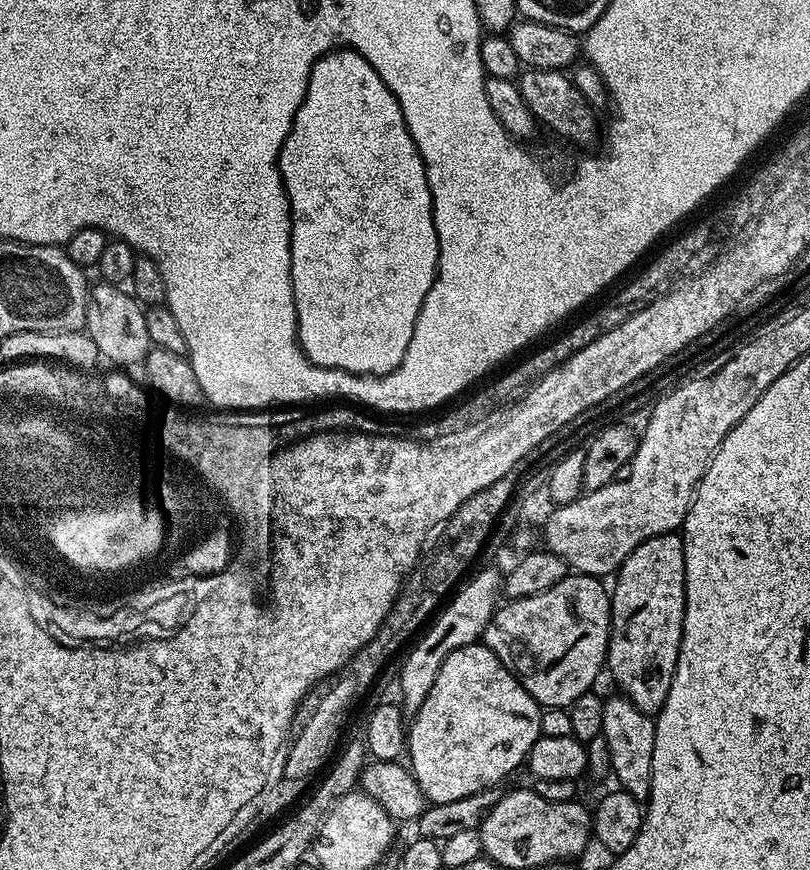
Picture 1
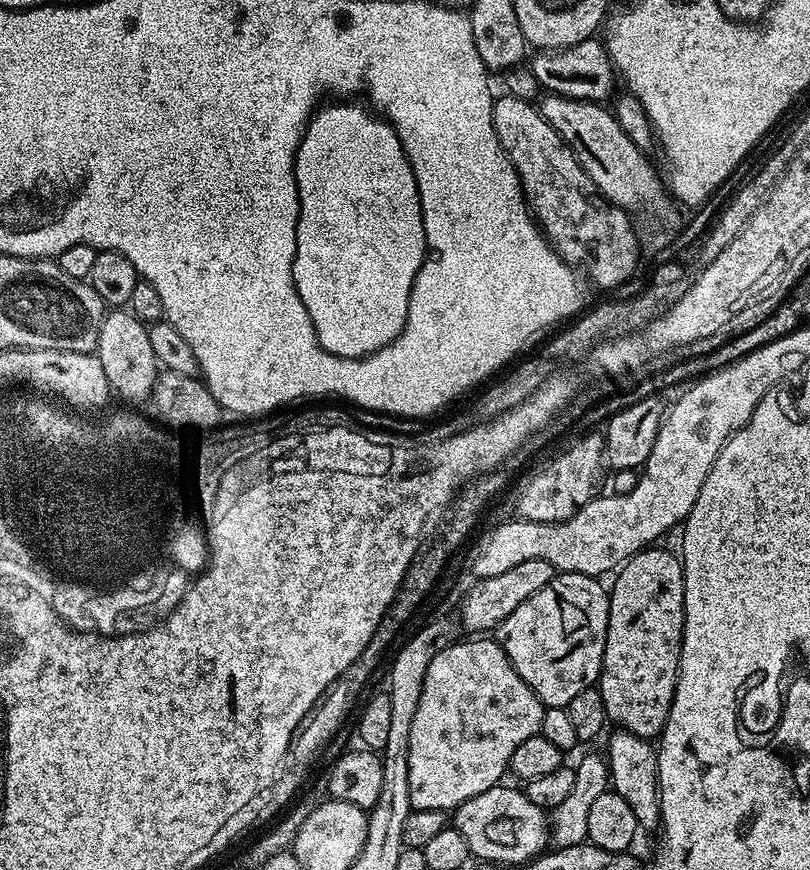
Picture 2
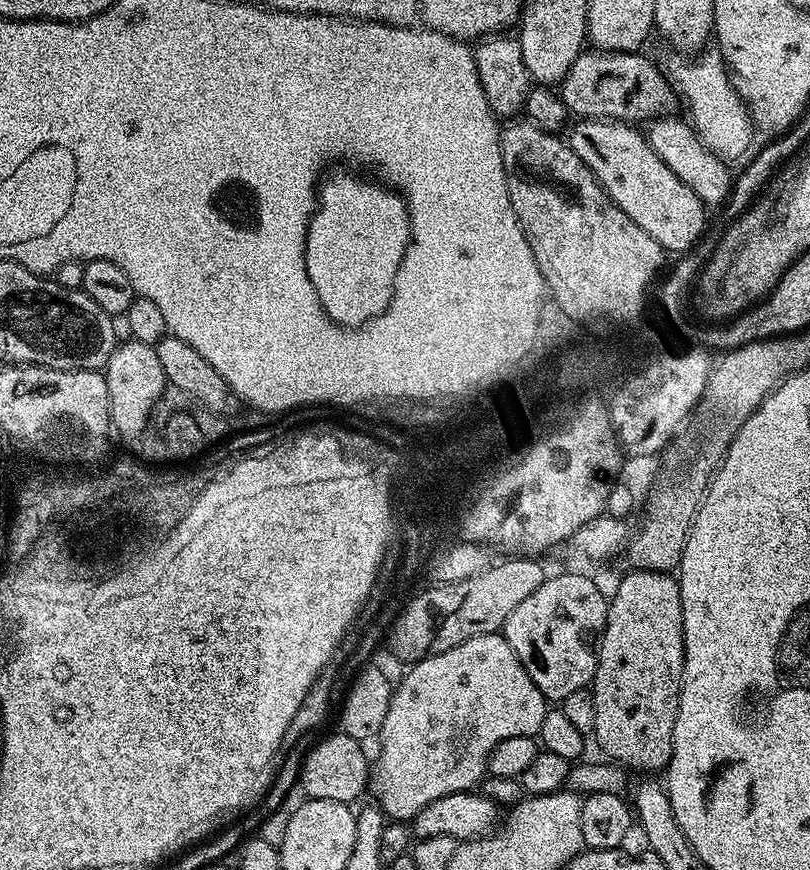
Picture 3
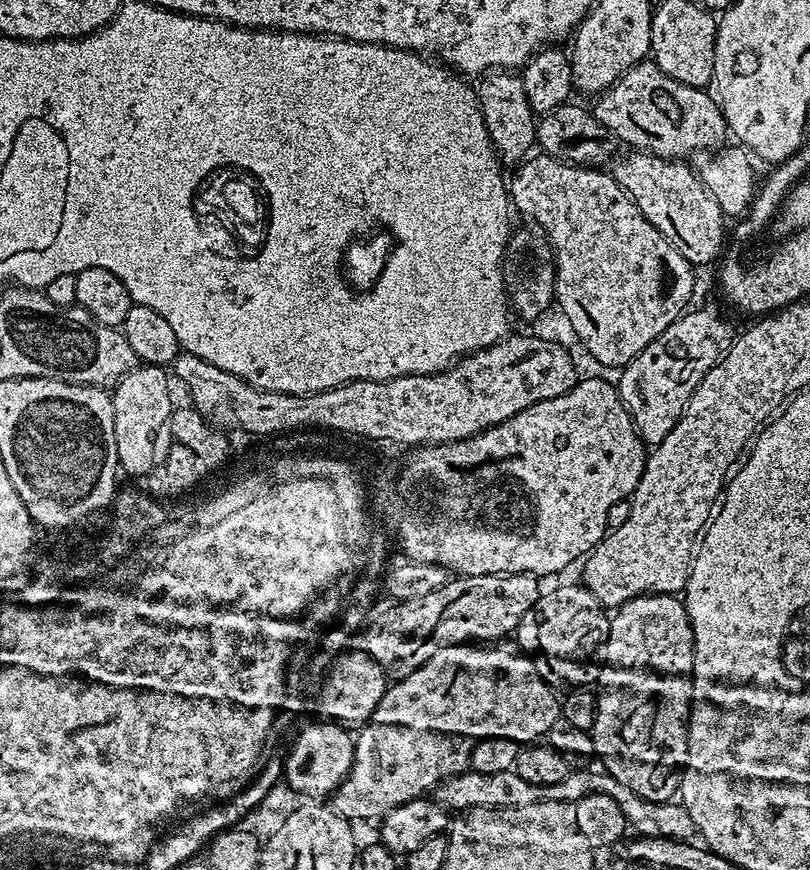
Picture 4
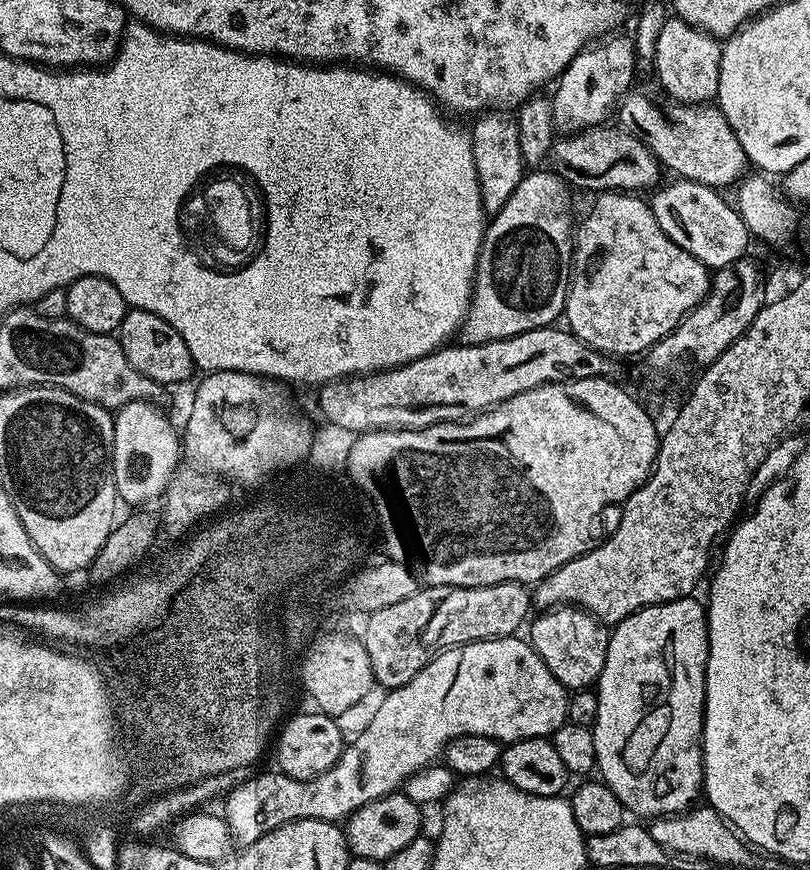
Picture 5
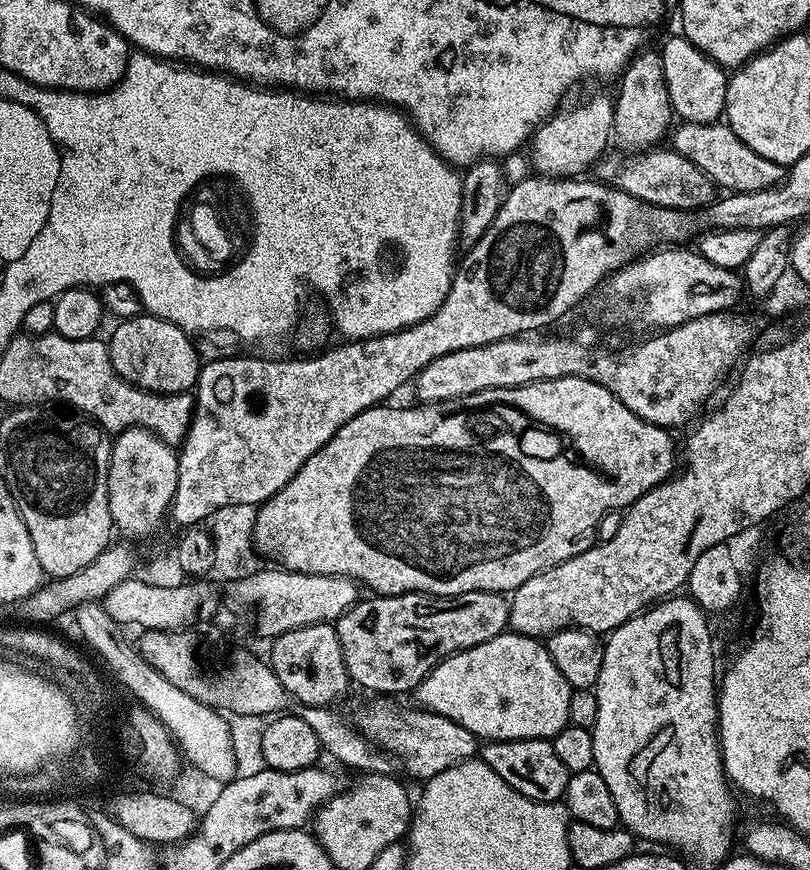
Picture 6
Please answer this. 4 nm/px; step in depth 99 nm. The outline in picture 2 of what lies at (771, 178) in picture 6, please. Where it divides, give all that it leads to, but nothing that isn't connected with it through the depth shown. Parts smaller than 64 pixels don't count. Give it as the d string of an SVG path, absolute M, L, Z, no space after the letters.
M599 39L583 40L569 48L540 50L535 55L536 57L530 61L530 67L545 93L575 100L604 102L607 101L608 95L613 95L612 87L618 84L614 62L608 57L608 49Z

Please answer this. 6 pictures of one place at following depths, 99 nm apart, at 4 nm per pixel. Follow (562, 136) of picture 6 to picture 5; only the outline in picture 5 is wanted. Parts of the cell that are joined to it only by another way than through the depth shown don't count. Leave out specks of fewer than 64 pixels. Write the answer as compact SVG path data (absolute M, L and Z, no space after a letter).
M609 34L582 49L555 81L556 93L551 93L552 117L561 133L571 134L585 128L598 128L633 87L638 57L633 37Z

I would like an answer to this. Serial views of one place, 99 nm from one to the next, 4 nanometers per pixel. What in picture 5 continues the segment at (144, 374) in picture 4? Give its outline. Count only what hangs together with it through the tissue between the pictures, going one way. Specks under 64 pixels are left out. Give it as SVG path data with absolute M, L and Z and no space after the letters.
M135 400L126 406L115 409L112 429L112 473L117 497L128 504L148 504L152 499L163 497L165 489L177 475L176 463L182 460L182 440L178 435L178 428L171 424L155 403L147 400Z

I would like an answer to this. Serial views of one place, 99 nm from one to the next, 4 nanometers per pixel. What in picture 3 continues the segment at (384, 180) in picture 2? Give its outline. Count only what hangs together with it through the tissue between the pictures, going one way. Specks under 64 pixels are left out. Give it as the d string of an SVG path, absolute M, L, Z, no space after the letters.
M330 172L319 181L316 208L312 211L312 217L308 219L308 230L304 233L304 265L306 266L306 274L314 286L314 294L318 296L318 302L324 313L331 318L334 324L340 325L341 328L359 330L363 324L369 324L371 320L378 318L387 310L390 298L394 294L394 282L398 278L398 266L402 266L402 258L406 254L412 238L408 207L403 196L383 182L377 182L375 179L372 179L373 181L363 180L362 177L355 176L352 172Z

